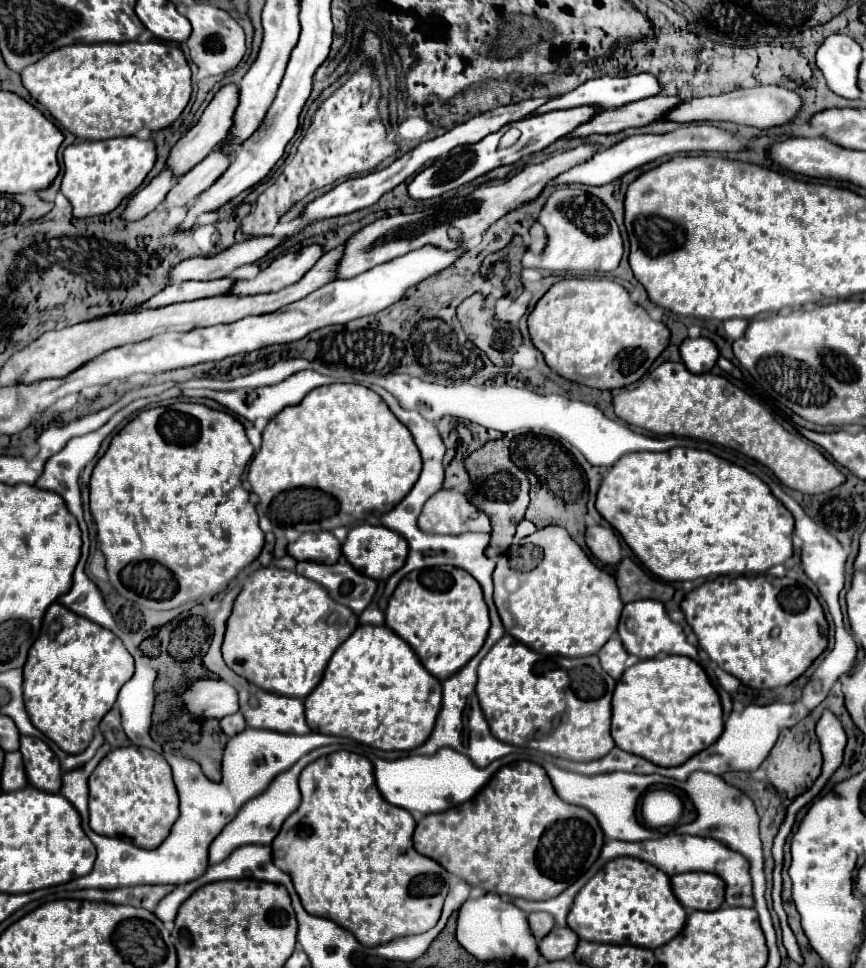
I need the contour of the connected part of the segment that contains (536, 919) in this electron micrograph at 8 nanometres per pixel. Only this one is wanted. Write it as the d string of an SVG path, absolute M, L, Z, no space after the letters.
M530 913L528 915L528 925L530 931L536 939L542 939L544 935L548 935L554 929L554 919L548 913Z

